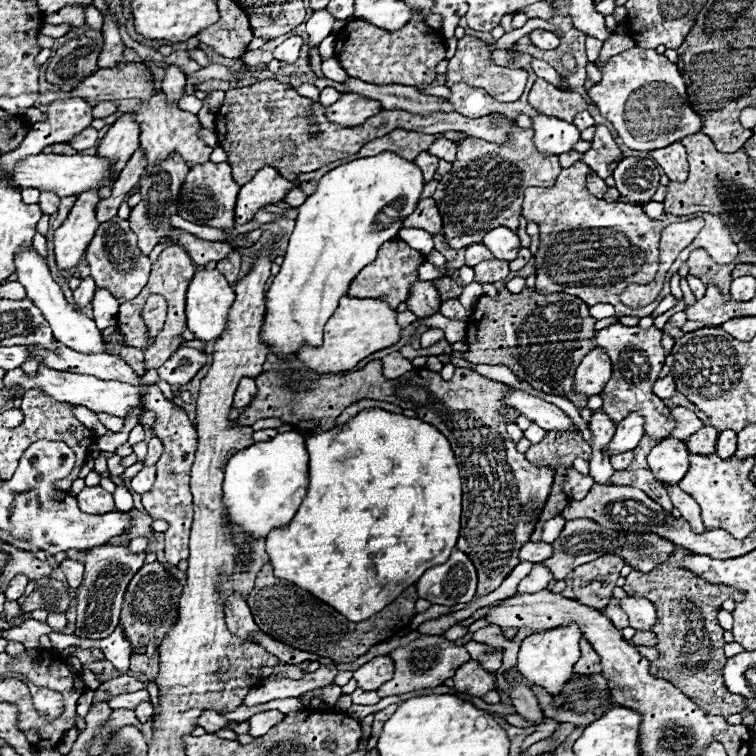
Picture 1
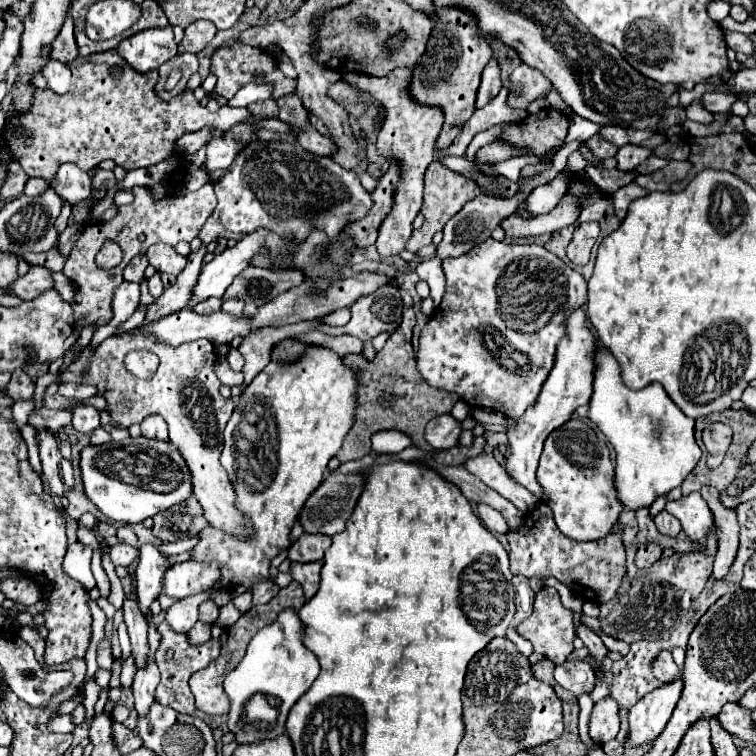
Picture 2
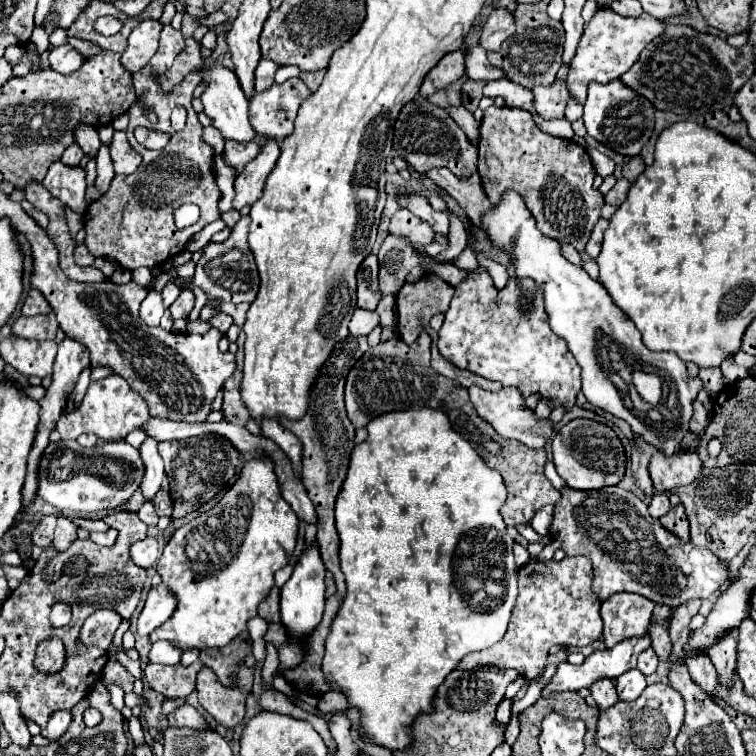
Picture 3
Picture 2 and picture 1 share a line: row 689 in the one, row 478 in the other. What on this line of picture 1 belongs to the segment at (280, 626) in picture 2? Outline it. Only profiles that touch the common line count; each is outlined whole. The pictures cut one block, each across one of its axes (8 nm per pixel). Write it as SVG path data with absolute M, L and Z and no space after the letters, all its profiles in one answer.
M282 432L268 442L256 442L228 460L224 474L224 504L228 504L232 524L244 528L244 532L248 532L250 536L266 536L272 528L288 524L294 518L296 510L300 508L306 492L308 492L308 452L304 446L304 438L296 432Z

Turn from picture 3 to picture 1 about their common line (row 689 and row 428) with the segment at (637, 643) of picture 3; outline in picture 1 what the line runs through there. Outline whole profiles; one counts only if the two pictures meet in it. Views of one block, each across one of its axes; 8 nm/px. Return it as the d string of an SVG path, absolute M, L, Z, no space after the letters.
M512 388L512 392L506 396L506 404L520 410L526 418L536 422L541 428L552 432L580 432L580 428L574 424L574 420L564 414L560 408L556 408L550 402L544 402L536 396L530 396L522 390Z

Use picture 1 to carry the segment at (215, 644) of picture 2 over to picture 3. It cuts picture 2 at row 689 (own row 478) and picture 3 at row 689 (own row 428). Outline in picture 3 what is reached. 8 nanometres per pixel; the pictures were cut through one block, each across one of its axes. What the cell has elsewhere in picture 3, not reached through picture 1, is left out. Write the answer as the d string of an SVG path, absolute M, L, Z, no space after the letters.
M200 660L192 662L190 666L174 664L174 666L162 666L162 664L148 664L144 670L146 684L160 692L164 698L188 698L194 692L196 674L204 664Z

